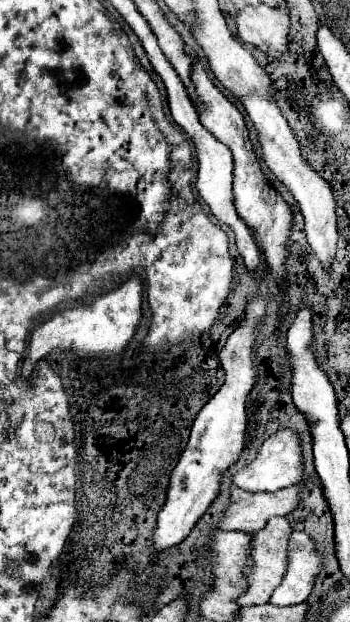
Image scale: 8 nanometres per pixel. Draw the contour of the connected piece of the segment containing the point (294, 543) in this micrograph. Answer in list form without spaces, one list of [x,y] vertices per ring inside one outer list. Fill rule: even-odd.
[[[293,532],[287,546],[287,572],[281,584],[273,590],[269,604],[293,606],[305,602],[319,568],[321,560],[315,550],[315,542],[303,532]]]

